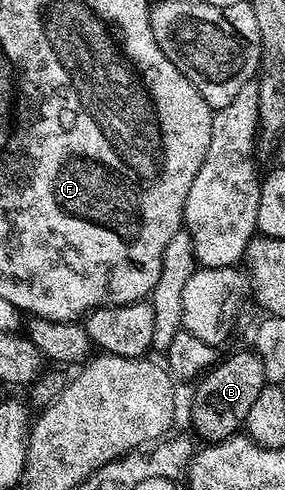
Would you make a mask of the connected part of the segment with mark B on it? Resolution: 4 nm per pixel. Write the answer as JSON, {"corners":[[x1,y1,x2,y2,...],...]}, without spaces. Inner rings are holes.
{"corners":[[255,351,248,352,233,353,226,361,225,358,218,360,217,364,196,382,197,390,193,393,193,406,189,409,189,417,193,420,194,431,202,437,202,442,212,443,234,436,244,426,255,399,259,399,259,391,263,391,267,383,263,371,263,359,259,359]]}

